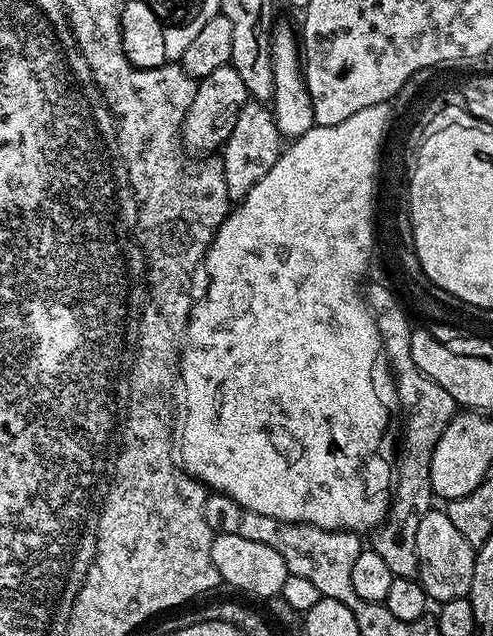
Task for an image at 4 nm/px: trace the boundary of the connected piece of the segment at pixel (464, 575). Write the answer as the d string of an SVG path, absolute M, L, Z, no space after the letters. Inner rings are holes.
M431 510L423 514L423 522L419 522L419 534L415 538L417 551L417 575L423 590L430 601L438 605L446 604L448 600L466 598L471 590L471 574L475 570L475 549L455 530L448 511Z

